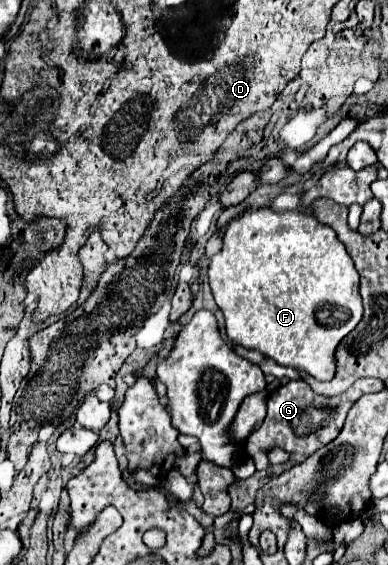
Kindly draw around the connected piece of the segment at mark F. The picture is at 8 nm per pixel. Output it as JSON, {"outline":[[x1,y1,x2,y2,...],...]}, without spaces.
{"outline":[[266,207,256,209,256,211,246,211,242,213,238,219,230,221,224,235,222,235,222,251,216,253,210,259,208,265,208,281,210,281,210,289,214,295,216,305,222,309,224,319,226,319,226,333,228,339,236,345,242,345,246,349,256,349,262,355,274,359,276,363,284,365,284,367,294,367,300,371,306,371,308,375,312,375,318,381,330,381,334,377,334,369,336,369,336,347,340,345,340,341,360,323,362,319,362,299,358,293,358,271,354,269,352,257,346,253,344,245,340,243,336,231,324,223,320,223,316,217,300,213,300,211,286,211,286,213,274,213]]}

